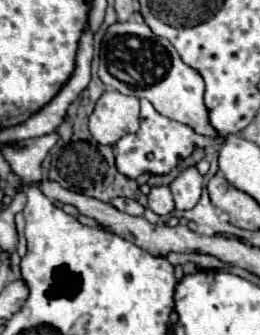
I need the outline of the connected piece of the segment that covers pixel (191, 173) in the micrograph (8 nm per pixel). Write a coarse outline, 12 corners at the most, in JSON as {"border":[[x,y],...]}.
{"border":[[186,168],[170,184],[176,210],[190,210],[202,194],[202,176]]}

